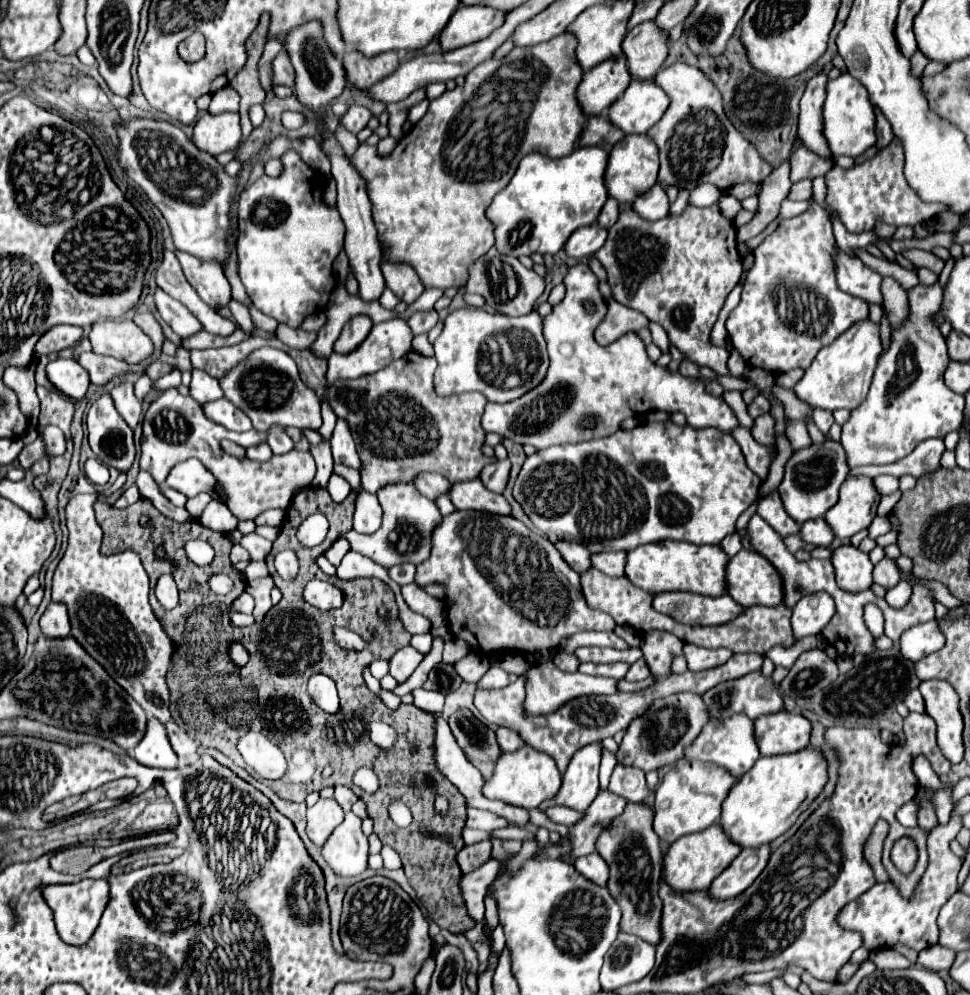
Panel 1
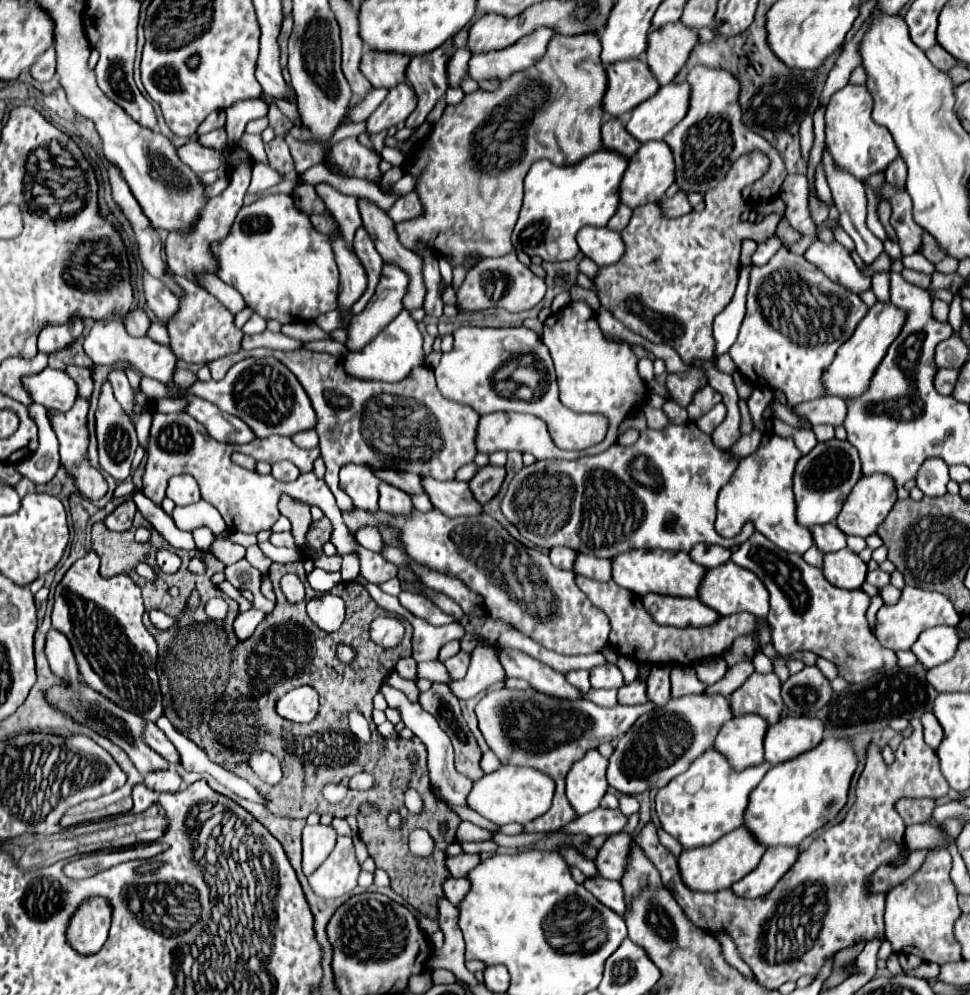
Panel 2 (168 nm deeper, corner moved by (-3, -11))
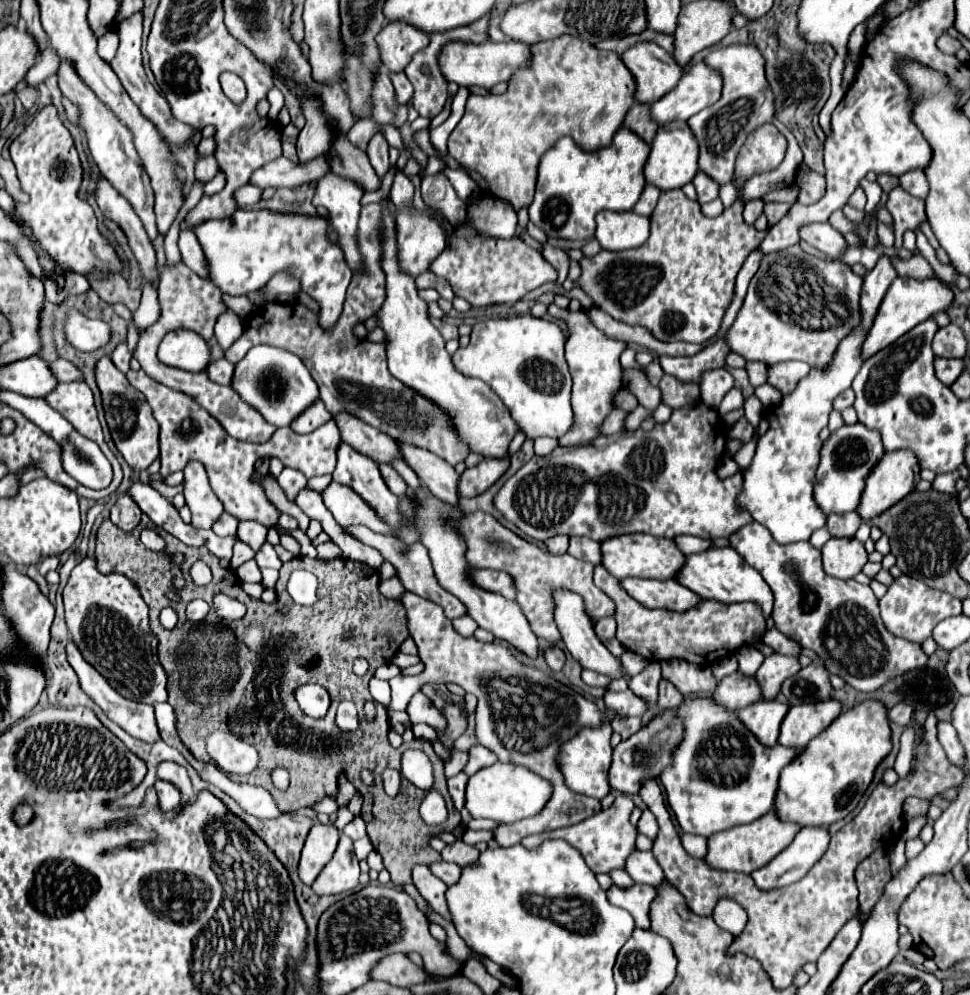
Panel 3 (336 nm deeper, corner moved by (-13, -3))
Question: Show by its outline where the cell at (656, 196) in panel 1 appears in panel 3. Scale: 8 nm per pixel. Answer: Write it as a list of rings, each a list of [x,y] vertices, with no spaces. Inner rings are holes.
[[[698,171],[698,175],[694,177],[694,187],[698,191],[698,203],[708,203],[708,201],[714,201],[718,197],[718,189],[720,189],[720,183],[716,183],[712,177],[708,177],[704,171]]]

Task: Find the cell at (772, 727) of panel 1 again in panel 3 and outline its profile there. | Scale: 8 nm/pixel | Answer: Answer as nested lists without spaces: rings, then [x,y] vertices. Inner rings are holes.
[[[826,699],[808,705],[790,707],[782,721],[780,745],[800,747],[804,749],[810,739],[822,733],[842,711],[842,703],[838,699]]]

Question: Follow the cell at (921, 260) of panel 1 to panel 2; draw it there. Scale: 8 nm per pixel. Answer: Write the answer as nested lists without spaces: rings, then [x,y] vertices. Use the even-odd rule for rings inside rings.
[[[904,269],[904,271],[902,271],[902,277],[904,277],[908,283],[918,285],[918,287],[922,287],[922,289],[928,289],[930,283],[932,283],[932,277],[930,277],[930,275],[920,273],[920,271],[912,271],[912,269]]]

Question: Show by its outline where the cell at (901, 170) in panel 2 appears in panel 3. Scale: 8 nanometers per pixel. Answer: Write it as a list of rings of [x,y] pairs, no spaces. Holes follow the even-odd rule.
[[[910,171],[908,175],[900,177],[900,185],[904,191],[908,191],[914,197],[920,197],[920,199],[928,197],[928,181],[922,171]]]

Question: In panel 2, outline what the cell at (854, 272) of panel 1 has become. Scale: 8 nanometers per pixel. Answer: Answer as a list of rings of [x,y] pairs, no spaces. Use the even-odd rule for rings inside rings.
[[[814,241],[808,247],[808,251],[804,253],[804,257],[810,263],[814,263],[816,267],[820,267],[820,271],[826,273],[834,283],[846,287],[848,291],[852,291],[856,295],[860,295],[872,287],[872,279],[856,267],[850,253],[836,241],[830,245],[826,245],[822,241]]]

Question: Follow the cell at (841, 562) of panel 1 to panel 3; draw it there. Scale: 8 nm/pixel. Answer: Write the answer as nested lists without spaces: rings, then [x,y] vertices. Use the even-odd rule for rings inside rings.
[[[832,537],[822,547],[822,559],[828,575],[836,579],[852,579],[868,561],[868,553],[858,539]]]

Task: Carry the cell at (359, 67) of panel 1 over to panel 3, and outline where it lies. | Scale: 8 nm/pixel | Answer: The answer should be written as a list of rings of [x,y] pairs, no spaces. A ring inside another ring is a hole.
[[[388,23],[380,35],[376,37],[378,47],[380,47],[380,57],[382,65],[386,71],[402,71],[412,55],[420,49],[424,49],[430,43],[430,37],[420,31],[418,27],[412,27],[410,23]]]

